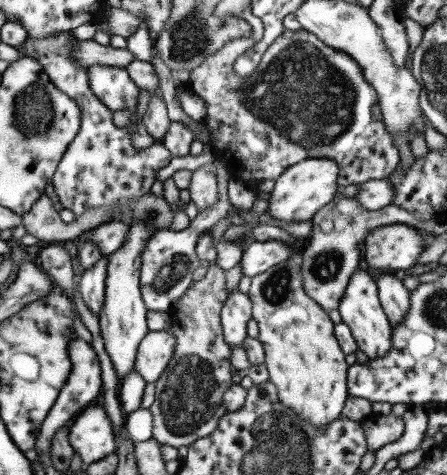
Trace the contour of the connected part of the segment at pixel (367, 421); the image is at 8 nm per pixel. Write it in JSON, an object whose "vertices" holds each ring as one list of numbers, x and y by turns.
{"vertices":[[368,413,364,419,358,421,364,430,367,450,374,452,385,443,396,441,403,434,403,421,395,413,387,415]]}

